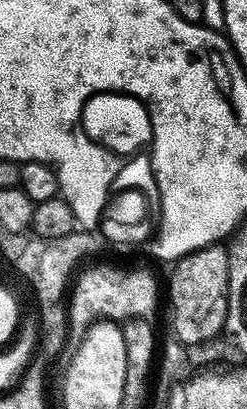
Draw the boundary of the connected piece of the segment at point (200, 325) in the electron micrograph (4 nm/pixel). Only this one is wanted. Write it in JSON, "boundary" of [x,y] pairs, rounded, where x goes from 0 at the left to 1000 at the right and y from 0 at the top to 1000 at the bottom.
{"boundary":[[[899,594],[850,597],[814,611],[773,616],[761,626],[737,626],[733,633],[704,638],[692,665],[692,763],[709,775],[696,778],[700,819],[741,841],[794,841],[798,836],[830,836],[834,831],[866,831],[907,809],[911,785],[919,780],[919,702],[927,699],[927,631],[919,628],[919,606]]]}

